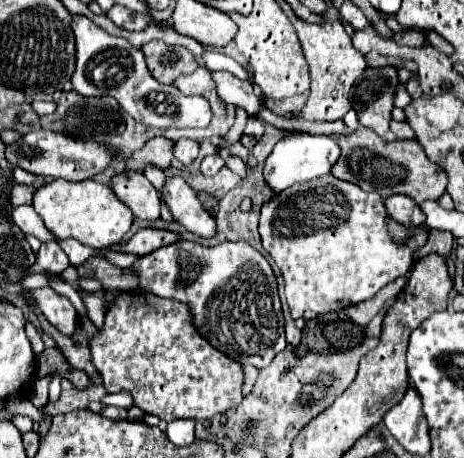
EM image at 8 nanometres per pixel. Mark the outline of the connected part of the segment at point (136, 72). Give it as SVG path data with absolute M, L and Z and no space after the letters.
M73 16L71 28L77 44L77 68L71 82L81 96L113 96L135 120L173 118L177 128L205 128L209 124L209 102L201 96L185 96L175 86L157 82L147 70L143 52L125 38L111 36L85 16Z

